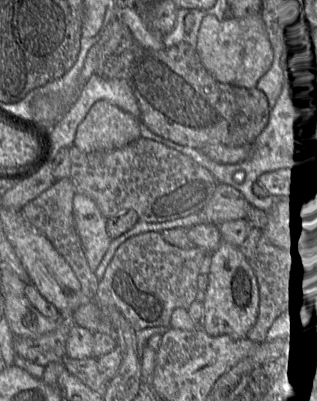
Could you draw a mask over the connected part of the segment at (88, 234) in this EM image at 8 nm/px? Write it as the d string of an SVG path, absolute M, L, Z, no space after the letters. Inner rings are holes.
M80 193L73 197L73 217L87 263L94 272L111 243L107 219L91 198Z

